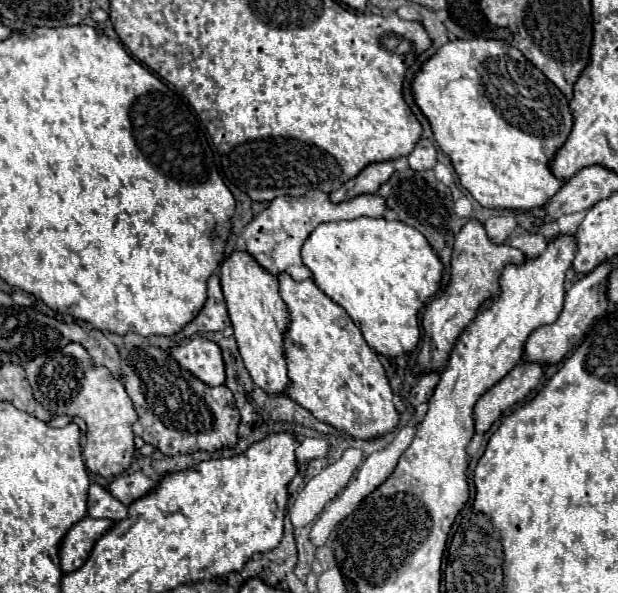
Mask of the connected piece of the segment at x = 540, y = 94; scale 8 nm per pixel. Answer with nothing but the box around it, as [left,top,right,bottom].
[412,38,572,212]

